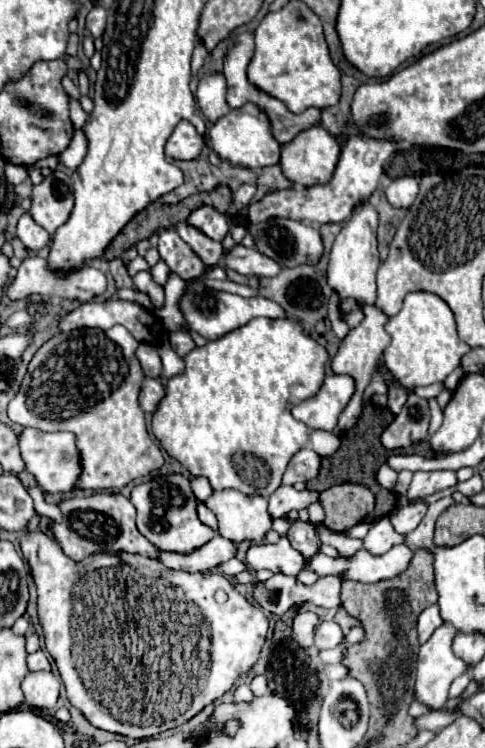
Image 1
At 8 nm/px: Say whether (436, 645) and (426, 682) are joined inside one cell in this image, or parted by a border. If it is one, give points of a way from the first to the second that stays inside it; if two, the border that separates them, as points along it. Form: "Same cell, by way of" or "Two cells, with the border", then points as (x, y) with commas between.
Same cell, by way of (430, 664)

